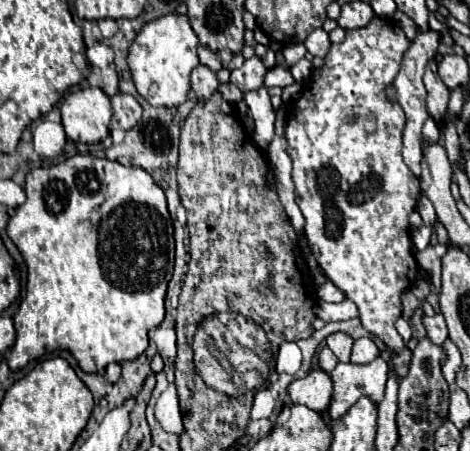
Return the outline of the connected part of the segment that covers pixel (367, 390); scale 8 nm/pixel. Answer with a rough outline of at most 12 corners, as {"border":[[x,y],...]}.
{"border":[[387,361],[337,363],[329,417],[341,419],[361,397],[383,401]]}

